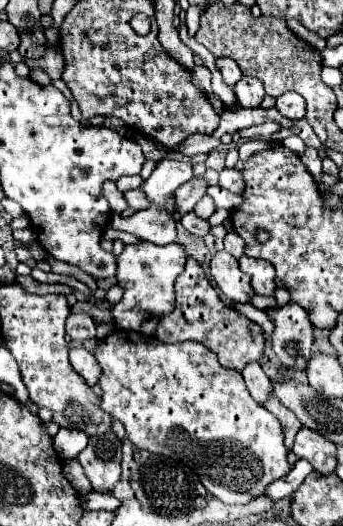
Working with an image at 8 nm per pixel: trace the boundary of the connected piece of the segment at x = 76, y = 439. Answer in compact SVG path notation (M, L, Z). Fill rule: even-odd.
M60 428L58 434L54 436L54 450L60 458L76 458L88 444L88 436L80 430L70 430L70 428Z

